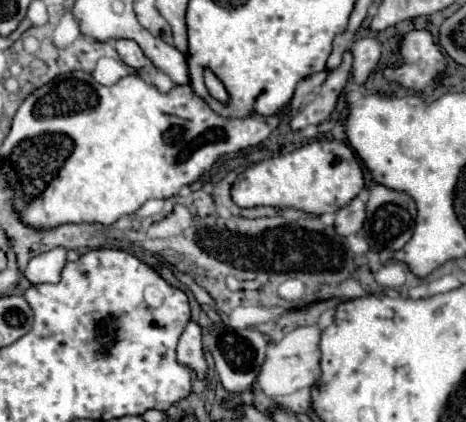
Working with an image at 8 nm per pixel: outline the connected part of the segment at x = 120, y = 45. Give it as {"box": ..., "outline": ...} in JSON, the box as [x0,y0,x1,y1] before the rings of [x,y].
{"box":[114,40,150,70],"outline":[[[116,40],[114,46],[116,46],[116,52],[118,52],[118,56],[122,58],[122,62],[128,64],[130,68],[140,70],[142,66],[146,66],[146,64],[150,62],[150,60],[144,56],[144,52],[140,50],[140,46],[138,46],[136,42],[132,42],[132,40]]]}

